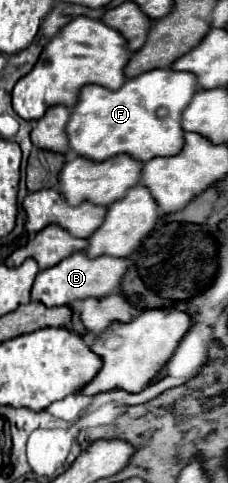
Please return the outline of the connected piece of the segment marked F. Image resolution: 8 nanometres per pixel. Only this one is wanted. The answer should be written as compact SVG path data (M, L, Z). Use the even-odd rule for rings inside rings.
M154 69L142 73L134 79L128 79L118 91L110 91L100 85L84 85L66 127L70 147L80 157L96 163L120 153L126 153L142 163L154 157L178 155L184 147L180 115L192 101L194 93L196 77L192 77L192 73L176 73L174 69ZM160 107L168 109L164 119L156 117Z

